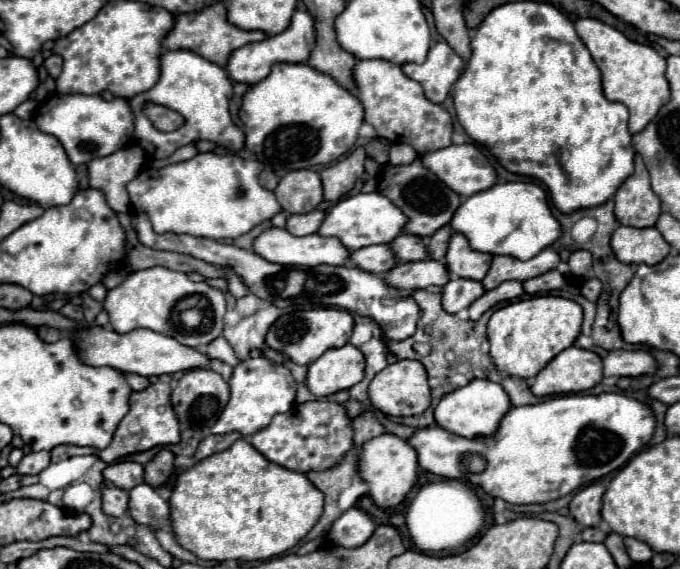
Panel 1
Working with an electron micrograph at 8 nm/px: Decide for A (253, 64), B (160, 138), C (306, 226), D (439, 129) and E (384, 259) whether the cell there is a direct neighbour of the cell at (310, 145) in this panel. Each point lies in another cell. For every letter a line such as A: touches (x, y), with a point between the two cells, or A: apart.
A: touches (271, 68)
B: touches (244, 136)
C: apart
D: touches (361, 105)
E: apart

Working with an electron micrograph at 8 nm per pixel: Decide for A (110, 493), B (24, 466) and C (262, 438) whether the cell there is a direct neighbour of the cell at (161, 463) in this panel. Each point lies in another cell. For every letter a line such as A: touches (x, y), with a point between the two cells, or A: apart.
A: apart
B: apart
C: apart

